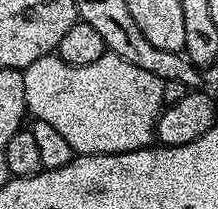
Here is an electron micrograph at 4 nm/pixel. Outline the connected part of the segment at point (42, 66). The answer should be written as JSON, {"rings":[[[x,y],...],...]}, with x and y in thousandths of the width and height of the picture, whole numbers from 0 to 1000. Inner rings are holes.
{"rings":[[[500,249],[468,254],[422,306],[335,316],[261,254],[206,258],[183,287],[101,340],[110,364],[110,478],[119,522],[170,579],[239,593],[294,670],[362,737],[564,737],[610,718],[665,718],[711,675],[725,555],[752,522],[748,388],[615,306]]]}

